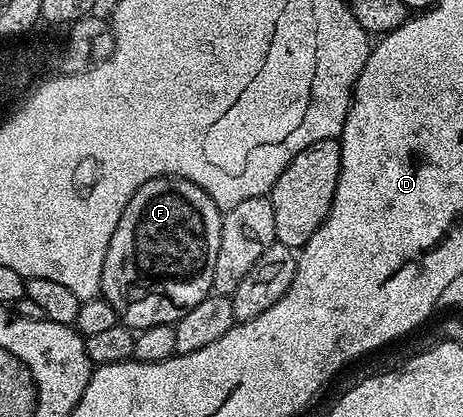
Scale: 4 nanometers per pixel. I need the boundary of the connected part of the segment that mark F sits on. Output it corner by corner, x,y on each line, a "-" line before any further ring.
179,176
152,178
136,190
112,234
112,242
108,242
108,254
104,254
102,267
101,299
116,310
121,323
131,330
175,325
192,306
204,302
204,298
214,292
212,270
220,250
223,215
223,209
218,208
200,186

